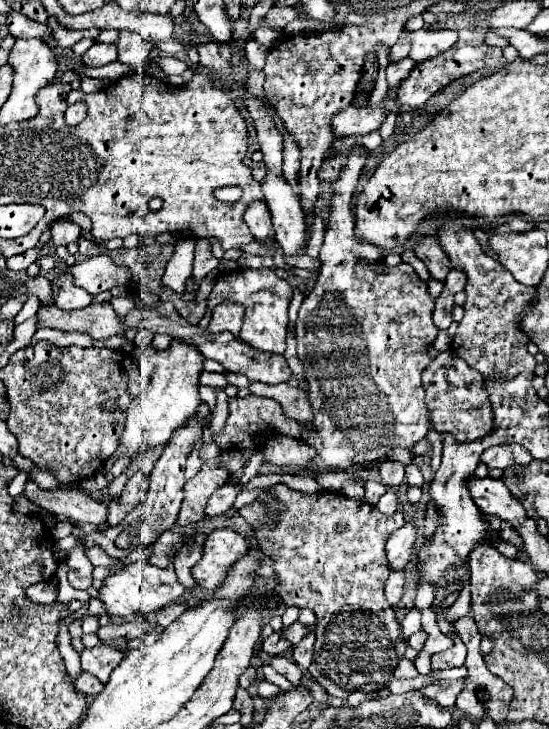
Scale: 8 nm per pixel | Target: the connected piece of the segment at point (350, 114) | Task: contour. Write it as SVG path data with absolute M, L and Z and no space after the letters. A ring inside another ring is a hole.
M382 103L374 107L354 107L350 105L346 111L334 115L334 133L336 137L346 137L346 135L364 135L370 131L380 129L388 113L398 113L386 109Z

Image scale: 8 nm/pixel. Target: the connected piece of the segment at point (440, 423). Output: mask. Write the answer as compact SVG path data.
M444 351L434 357L434 363L422 373L422 383L426 391L428 419L436 433L448 433L458 443L478 441L494 429L494 413L490 395L484 389L484 377L462 361L454 351Z

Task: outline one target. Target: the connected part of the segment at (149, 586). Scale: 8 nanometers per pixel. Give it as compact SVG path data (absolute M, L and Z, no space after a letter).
M130 563L124 565L118 573L110 573L104 579L102 589L98 591L98 599L106 605L106 613L112 617L128 617L134 613L152 613L158 611L162 607L166 607L166 603L170 601L178 601L184 595L186 587L182 587L182 583L178 583L176 573L174 573L174 565L170 563L170 567L160 569L154 567L150 563Z

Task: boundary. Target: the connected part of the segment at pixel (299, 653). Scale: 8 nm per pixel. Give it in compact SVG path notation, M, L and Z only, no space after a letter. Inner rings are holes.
M314 631L306 635L306 639L302 639L302 643L298 643L298 647L294 647L294 653L292 653L292 661L304 671L312 663L312 649L314 649Z

